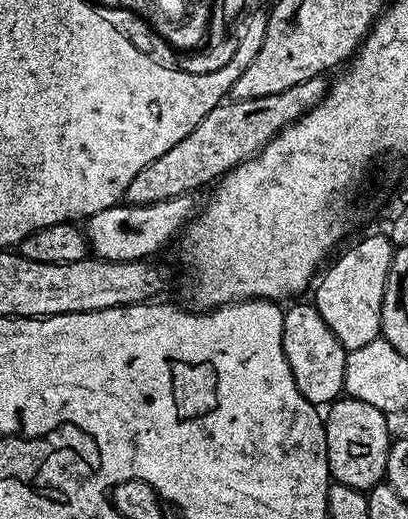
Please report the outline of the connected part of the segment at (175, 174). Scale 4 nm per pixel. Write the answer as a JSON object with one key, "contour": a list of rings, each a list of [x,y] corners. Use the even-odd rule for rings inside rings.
{"contour":[[[321,75],[294,83],[294,87],[278,91],[278,95],[245,101],[228,99],[216,105],[204,116],[202,123],[182,139],[182,143],[174,143],[166,155],[154,159],[154,163],[142,167],[142,171],[130,179],[130,187],[126,187],[123,200],[130,205],[162,203],[166,199],[195,194],[195,189],[203,185],[211,186],[236,165],[255,157],[266,143],[270,143],[270,139],[274,139],[274,135],[313,109],[328,92],[329,84],[329,78]]]}

